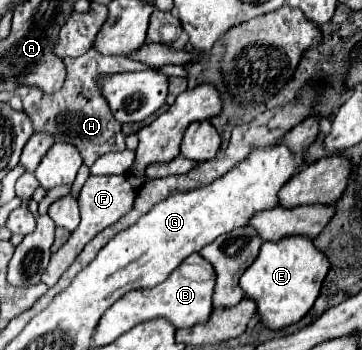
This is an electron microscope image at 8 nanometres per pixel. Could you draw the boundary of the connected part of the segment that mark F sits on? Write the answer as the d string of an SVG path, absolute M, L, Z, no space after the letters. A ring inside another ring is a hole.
M177 155L173 161L169 163L161 163L161 165L151 165L145 169L145 173L139 177L135 173L123 173L123 175L97 175L97 177L89 177L83 185L83 189L79 191L79 209L81 209L81 223L79 227L71 233L69 241L57 251L51 255L51 261L41 277L41 281L47 285L47 287L53 287L59 277L67 271L67 267L75 261L75 257L83 251L85 243L88 243L97 235L101 233L105 227L113 225L115 221L119 221L125 213L131 211L133 207L133 201L137 197L137 191L141 189L141 185L145 185L147 181L151 179L157 179L157 177L167 177L167 175L179 175L179 173L189 173L193 167L197 165L197 161L191 161L183 155Z

